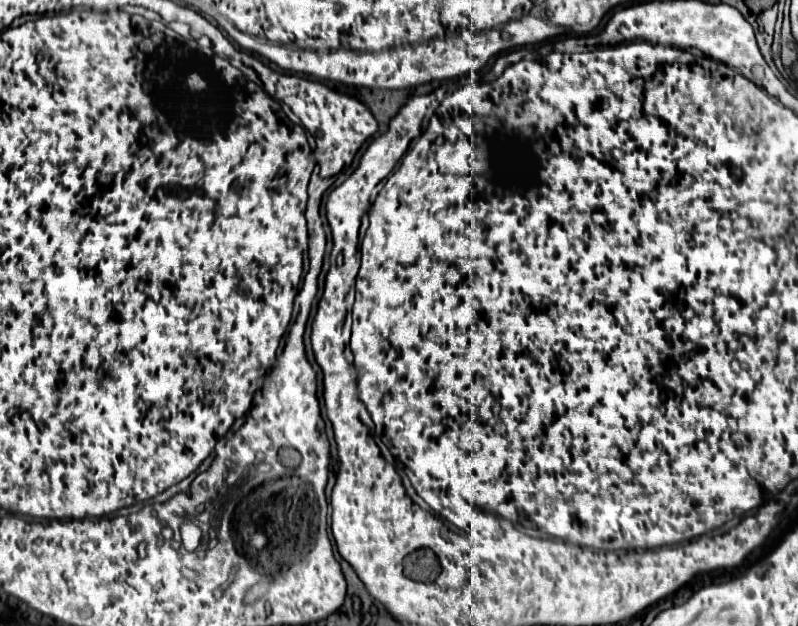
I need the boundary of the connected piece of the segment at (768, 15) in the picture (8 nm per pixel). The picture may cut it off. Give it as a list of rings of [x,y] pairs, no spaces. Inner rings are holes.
[[[776,3],[773,7],[761,14],[762,30],[765,30],[764,33],[771,35],[771,45],[773,43],[773,36],[774,36],[773,31],[775,29],[775,23],[778,14],[778,4]]]

